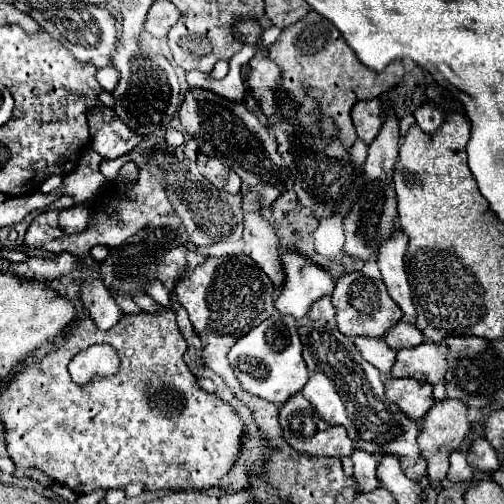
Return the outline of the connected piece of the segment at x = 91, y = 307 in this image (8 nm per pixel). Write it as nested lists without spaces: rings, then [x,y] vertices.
[[[85,280],[81,290],[79,290],[81,300],[85,302],[93,322],[101,328],[101,330],[109,330],[117,324],[119,316],[121,316],[121,308],[115,304],[115,300],[109,296],[103,280]]]

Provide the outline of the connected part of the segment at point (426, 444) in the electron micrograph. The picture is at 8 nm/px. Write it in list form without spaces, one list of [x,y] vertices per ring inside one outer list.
[[[445,398],[429,408],[429,412],[421,418],[421,430],[419,430],[419,446],[423,452],[427,452],[427,476],[431,480],[431,486],[441,490],[443,480],[447,479],[449,469],[448,456],[451,450],[457,450],[465,436],[471,430],[471,422],[467,420],[467,406],[459,400]]]

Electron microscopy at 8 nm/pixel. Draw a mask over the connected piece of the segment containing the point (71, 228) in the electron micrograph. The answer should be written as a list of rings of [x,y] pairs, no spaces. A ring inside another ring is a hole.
[[[75,204],[69,210],[61,210],[59,216],[59,228],[63,230],[63,234],[79,234],[83,228],[87,228],[91,218],[89,206],[87,204]]]

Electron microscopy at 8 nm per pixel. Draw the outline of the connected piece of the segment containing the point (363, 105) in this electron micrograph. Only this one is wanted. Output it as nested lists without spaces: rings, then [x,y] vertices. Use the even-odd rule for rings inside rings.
[[[367,100],[367,102],[357,102],[353,106],[353,124],[357,128],[357,136],[363,142],[373,142],[377,132],[381,130],[383,116],[381,116],[381,100]]]

